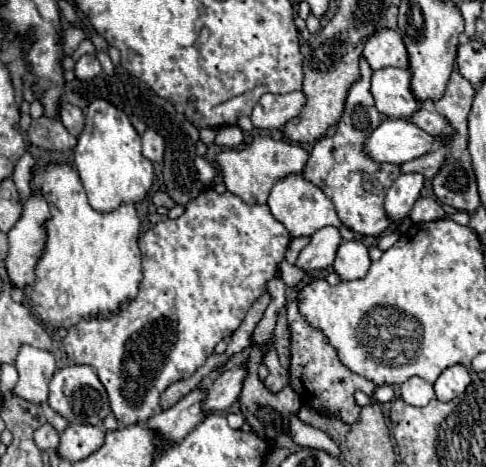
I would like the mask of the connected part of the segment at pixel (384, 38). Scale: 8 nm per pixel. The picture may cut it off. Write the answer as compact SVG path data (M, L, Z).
M381 29L377 35L373 35L365 45L363 57L373 71L385 67L409 67L409 53L405 51L405 43L401 35L393 29Z

